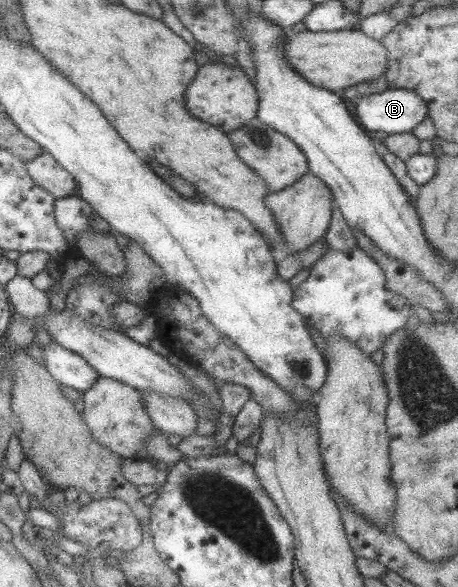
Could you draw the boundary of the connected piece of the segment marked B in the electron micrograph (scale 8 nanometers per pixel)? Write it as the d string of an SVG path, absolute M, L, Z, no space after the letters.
M385 88L377 93L362 95L356 99L355 117L366 131L385 135L411 132L413 127L425 119L425 102L414 91L408 89Z

